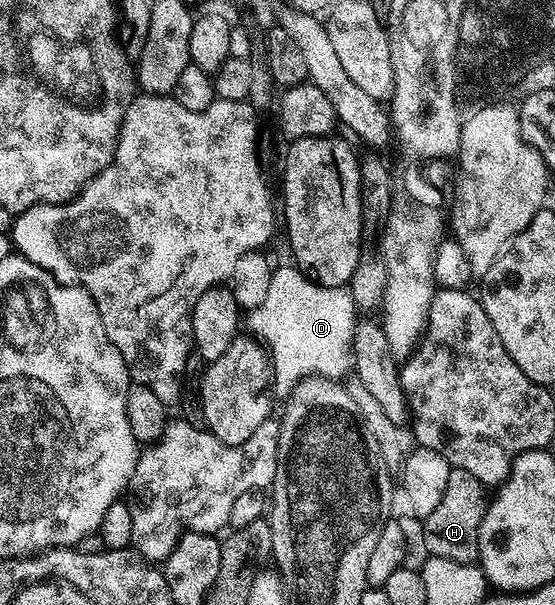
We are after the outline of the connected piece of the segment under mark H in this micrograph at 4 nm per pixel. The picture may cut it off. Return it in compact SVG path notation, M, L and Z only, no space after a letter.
M452 468L445 495L433 515L423 522L423 541L427 544L427 553L432 557L449 559L462 565L469 565L479 560L479 528L485 519L489 504L488 486L482 485L469 471Z

